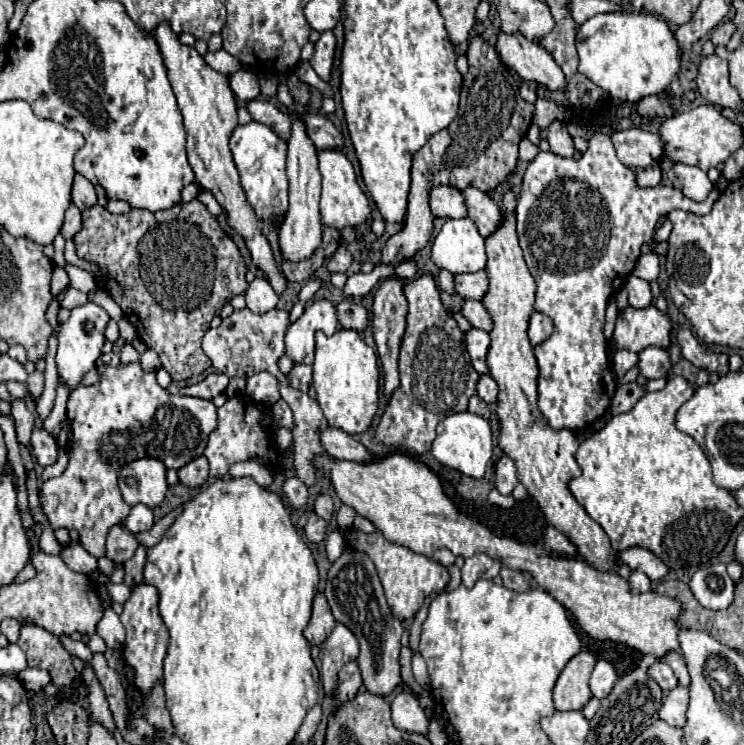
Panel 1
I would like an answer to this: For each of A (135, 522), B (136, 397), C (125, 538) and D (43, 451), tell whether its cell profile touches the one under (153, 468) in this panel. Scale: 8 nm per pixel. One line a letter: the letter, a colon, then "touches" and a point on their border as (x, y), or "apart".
A: touches (142, 503)
B: touches (129, 463)
C: apart
D: apart

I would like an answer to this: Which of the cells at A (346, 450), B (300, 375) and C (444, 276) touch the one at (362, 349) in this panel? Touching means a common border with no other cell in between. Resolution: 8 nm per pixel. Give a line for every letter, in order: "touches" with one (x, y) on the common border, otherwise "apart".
A: touches (340, 429)
B: touches (312, 375)
C: apart

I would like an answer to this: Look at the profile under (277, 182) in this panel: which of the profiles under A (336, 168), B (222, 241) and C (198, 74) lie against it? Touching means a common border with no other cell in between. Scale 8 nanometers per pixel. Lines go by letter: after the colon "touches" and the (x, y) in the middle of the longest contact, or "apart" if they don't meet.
A: apart
B: apart
C: touches (239, 176)

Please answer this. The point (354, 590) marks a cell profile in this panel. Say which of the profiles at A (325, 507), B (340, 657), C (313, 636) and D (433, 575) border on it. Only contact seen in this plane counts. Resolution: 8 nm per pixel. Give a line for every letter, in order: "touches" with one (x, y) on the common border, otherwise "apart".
A: apart
B: touches (353, 635)
C: touches (329, 606)
D: touches (380, 581)

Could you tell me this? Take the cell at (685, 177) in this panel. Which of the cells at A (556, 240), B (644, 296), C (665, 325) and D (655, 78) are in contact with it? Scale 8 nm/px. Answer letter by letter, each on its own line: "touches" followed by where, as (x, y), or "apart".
A: touches (688, 197)
B: apart
C: apart
D: apart

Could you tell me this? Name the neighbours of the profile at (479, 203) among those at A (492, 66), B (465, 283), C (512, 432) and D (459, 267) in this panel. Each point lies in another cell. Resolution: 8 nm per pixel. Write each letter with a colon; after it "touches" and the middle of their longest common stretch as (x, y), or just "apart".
A: touches (475, 187)
B: apart
C: touches (498, 227)
D: touches (476, 227)

